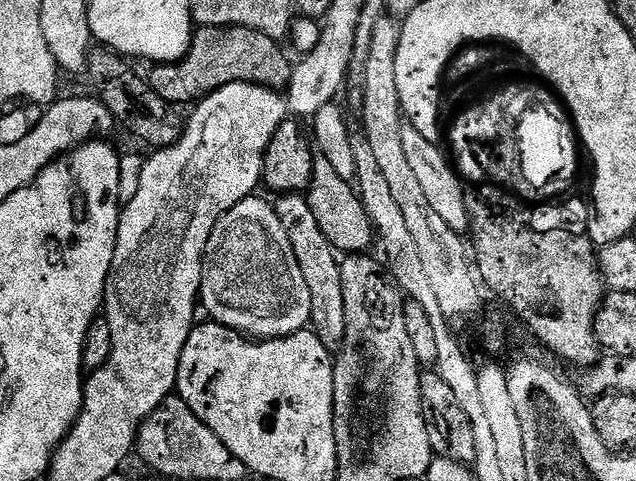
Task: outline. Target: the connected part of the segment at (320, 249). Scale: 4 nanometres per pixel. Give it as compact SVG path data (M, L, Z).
M284 193L274 198L273 204L277 219L281 219L281 227L285 227L289 235L289 243L293 243L293 255L297 255L301 275L305 275L305 287L309 287L310 328L319 336L324 347L332 351L338 350L345 339L345 291L341 287L341 261L337 251L329 243L329 239L325 239L325 231L321 231L303 193Z

